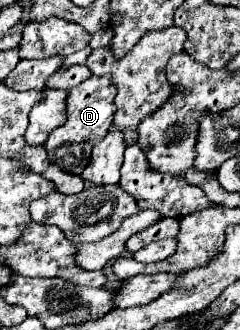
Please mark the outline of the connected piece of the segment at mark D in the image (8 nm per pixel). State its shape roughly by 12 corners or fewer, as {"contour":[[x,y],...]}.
{"contour":[[92,75],[68,91],[68,121],[46,141],[56,167],[80,175],[110,131],[116,87]]}

